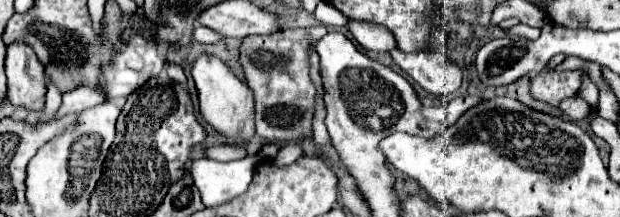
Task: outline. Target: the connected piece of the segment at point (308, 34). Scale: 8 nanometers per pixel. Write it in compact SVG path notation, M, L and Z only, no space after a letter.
M324 25L286 29L272 35L250 35L240 45L240 65L256 99L256 131L272 135L280 129L294 129L294 141L312 139L312 117L316 111L316 87L310 79L310 47L328 33Z

